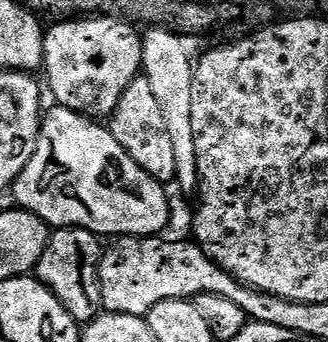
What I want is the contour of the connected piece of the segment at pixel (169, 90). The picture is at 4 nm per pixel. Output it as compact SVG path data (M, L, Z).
M160 26L147 28L141 36L143 43L142 75L149 80L153 96L161 108L166 131L173 142L176 187L186 195L195 196L199 190L197 151L194 146L191 96L193 94L194 61L190 59L185 40L179 34Z

